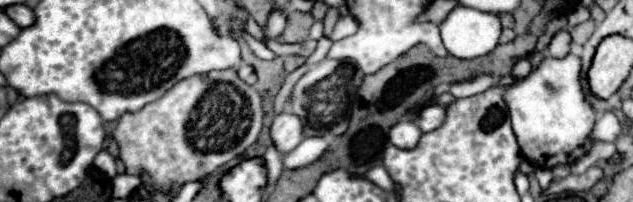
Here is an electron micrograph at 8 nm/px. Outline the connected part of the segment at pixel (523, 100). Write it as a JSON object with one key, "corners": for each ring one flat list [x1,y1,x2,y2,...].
{"corners":[[571,52,565,58,545,56,525,80,505,86,503,100,509,108,509,116,521,148,521,156,533,166,553,168,561,164,573,164,591,152,595,110,585,100,581,88,579,56]]}

